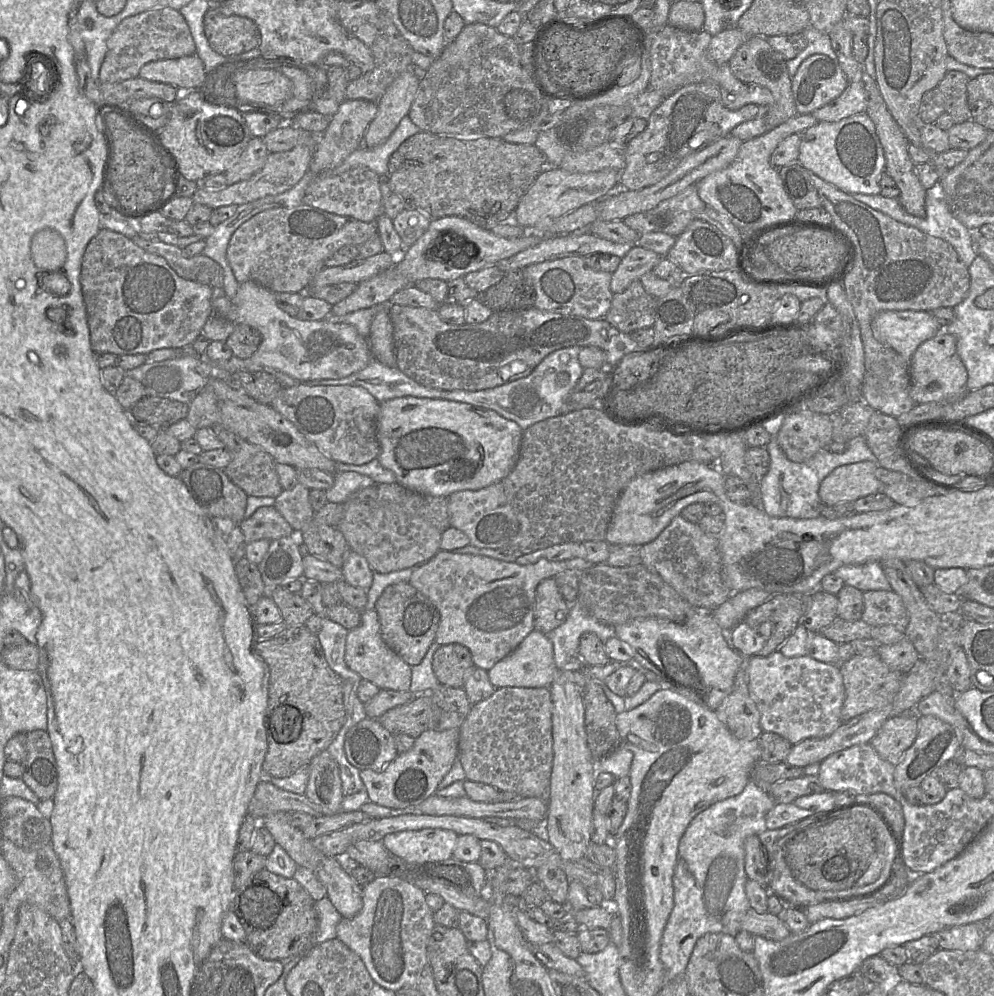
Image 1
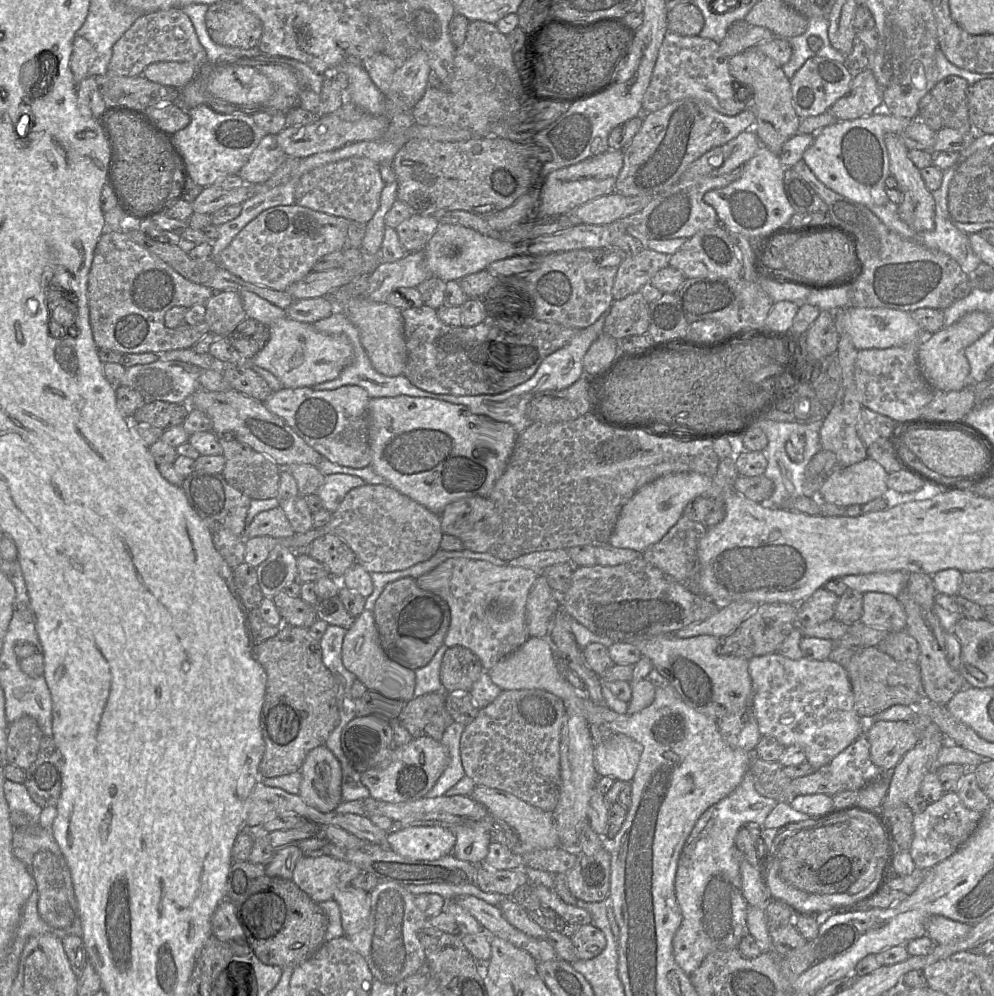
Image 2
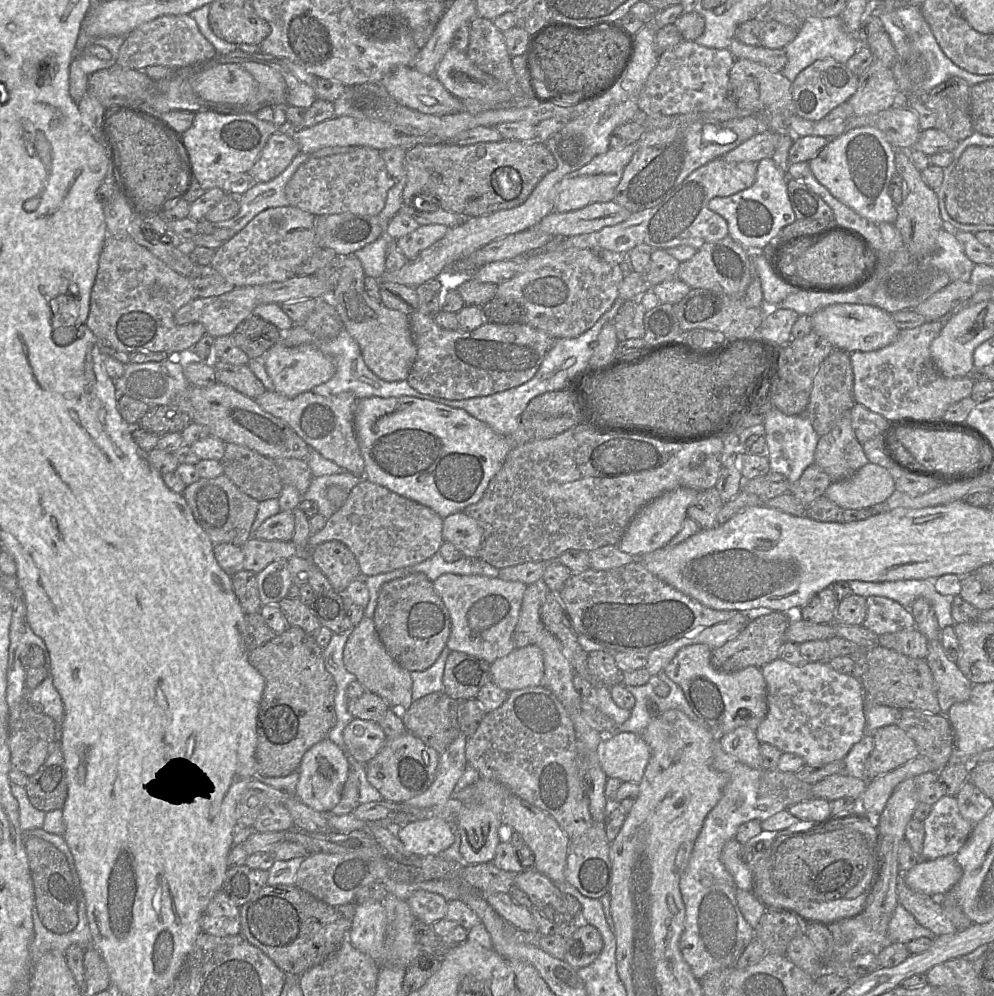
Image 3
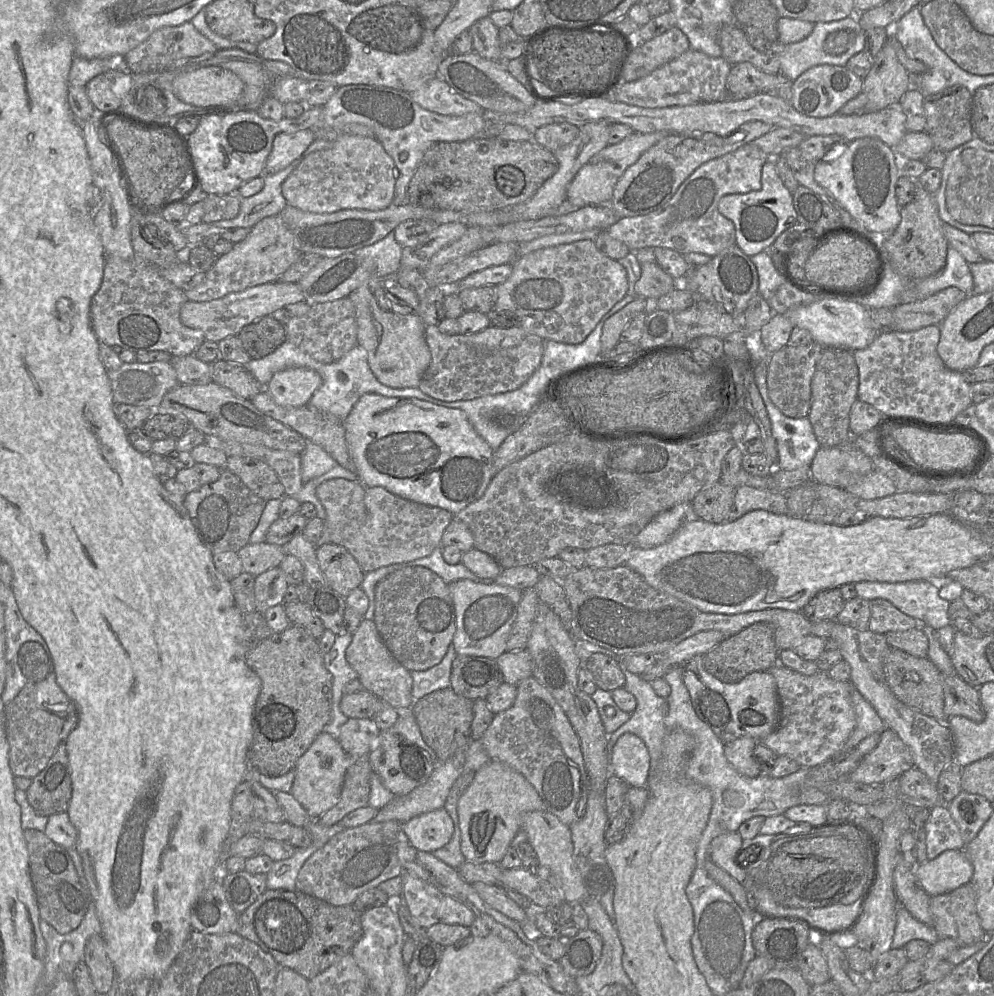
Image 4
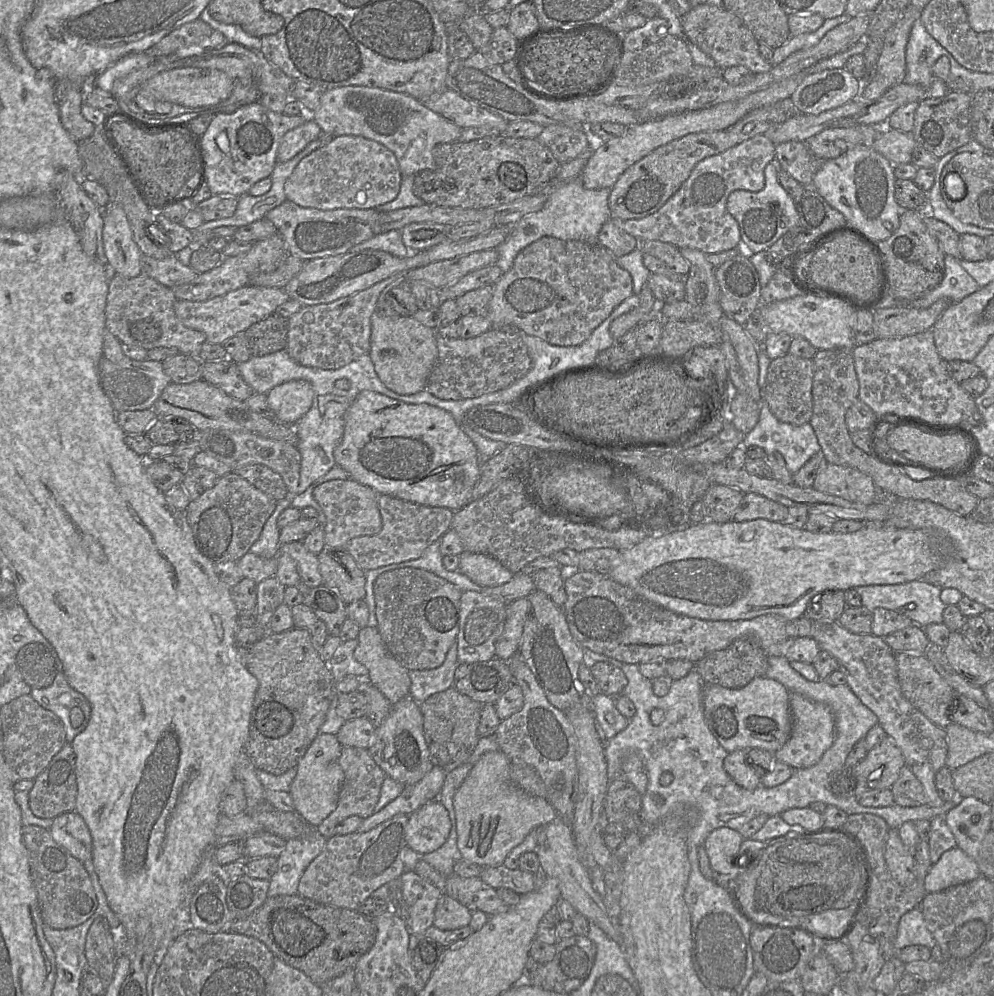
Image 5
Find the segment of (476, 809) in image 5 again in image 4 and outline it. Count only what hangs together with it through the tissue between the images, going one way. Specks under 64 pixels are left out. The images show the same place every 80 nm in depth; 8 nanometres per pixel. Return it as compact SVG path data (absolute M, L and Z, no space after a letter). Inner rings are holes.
M486 762L475 773L457 804L460 849L465 860L499 864L521 829L522 816L527 812L539 810L545 810L544 803L522 774L501 762Z

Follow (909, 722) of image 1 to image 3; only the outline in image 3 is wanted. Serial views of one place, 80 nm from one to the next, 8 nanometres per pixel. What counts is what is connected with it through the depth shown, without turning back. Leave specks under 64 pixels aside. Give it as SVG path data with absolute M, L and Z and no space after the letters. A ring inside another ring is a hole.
M896 724L870 734L874 745L865 764L867 780L897 769L919 755L915 742Z

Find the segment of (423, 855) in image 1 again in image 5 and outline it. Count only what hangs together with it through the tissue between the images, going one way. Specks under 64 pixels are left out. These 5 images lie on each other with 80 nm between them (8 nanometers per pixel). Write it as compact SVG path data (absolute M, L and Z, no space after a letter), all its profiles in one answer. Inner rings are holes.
M432 800L408 816L407 845L420 855L430 853L444 844L450 831L448 811L439 800Z

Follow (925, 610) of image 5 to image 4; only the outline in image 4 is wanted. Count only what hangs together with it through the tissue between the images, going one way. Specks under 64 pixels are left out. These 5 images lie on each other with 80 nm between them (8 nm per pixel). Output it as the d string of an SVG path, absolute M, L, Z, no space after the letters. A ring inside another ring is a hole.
M918 580L910 582L886 583L886 582L858 582L854 584L859 598L872 601L884 599L892 603L904 614L916 619L920 625L927 625L934 630L951 624L948 615L950 602L939 597L938 580Z

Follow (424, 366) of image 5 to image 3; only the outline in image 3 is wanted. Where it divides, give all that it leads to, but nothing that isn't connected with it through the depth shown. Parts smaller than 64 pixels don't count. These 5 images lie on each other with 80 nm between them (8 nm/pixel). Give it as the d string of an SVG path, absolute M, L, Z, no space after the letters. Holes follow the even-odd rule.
M355 255L342 258L338 281L329 299L334 303L344 327L358 342L366 365L385 381L407 380L417 356L409 314L388 308L365 291L365 273Z

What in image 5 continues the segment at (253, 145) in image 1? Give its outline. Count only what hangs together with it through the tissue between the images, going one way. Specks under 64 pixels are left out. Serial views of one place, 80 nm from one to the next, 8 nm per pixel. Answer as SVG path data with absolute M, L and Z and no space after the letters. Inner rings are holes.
M312 118L307 119L302 125L288 131L282 137L276 155L277 163L292 159L320 136L319 125Z

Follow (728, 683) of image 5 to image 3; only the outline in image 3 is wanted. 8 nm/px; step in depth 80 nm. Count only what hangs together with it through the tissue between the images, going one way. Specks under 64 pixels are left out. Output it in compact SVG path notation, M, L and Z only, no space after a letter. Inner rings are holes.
M772 611L749 621L745 627L721 647L712 650L710 661L713 667L723 672L736 672L749 666L761 668L779 658L781 647L786 642L790 614Z

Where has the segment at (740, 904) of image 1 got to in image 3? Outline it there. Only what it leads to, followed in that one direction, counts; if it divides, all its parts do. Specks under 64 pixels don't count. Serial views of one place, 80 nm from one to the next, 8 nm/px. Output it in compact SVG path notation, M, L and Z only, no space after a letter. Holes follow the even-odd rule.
M714 735L712 767L726 775L727 784L720 800L705 818L679 880L685 905L680 950L692 973L699 980L714 971L735 967L745 948L754 939L754 929L738 907L734 879L720 860L723 846L728 840L735 838L741 824L750 820L763 822L788 808L780 801L759 794L762 769L751 768L728 755L723 750L720 737Z

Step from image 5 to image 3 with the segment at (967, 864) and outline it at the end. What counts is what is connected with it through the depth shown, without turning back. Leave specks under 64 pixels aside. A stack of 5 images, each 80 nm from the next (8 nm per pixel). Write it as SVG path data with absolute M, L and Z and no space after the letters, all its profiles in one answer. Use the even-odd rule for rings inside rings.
M947 855L934 860L920 860L912 869L903 873L903 879L915 892L940 897L959 882L962 873L955 855Z

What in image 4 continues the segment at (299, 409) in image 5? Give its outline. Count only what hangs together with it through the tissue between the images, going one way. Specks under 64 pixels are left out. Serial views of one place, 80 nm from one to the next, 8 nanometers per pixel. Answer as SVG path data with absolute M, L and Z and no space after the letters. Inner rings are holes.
M293 367L276 372L264 389L278 405L301 407L310 403L321 385L322 377L316 370Z

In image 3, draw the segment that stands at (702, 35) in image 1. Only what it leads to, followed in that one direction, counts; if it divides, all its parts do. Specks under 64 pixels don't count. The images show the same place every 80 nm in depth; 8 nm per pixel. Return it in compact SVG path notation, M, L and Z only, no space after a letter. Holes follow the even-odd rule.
M683 39L660 53L639 94L639 109L647 115L685 115L736 107L736 98L729 91L729 73L734 60L728 48L708 48Z

